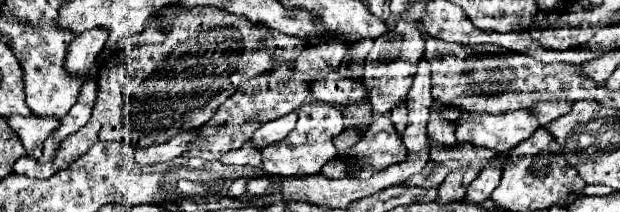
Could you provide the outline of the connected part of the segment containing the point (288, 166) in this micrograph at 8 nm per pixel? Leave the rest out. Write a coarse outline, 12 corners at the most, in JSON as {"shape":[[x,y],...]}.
{"shape":[[307,103],[297,127],[267,145],[273,177],[319,175],[345,129],[337,105]]}

